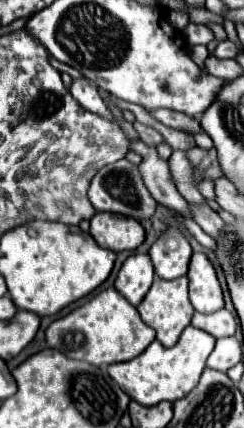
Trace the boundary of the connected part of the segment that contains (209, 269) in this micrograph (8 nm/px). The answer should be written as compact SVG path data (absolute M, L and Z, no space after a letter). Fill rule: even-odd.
M193 253L189 265L189 297L199 313L213 313L223 307L223 291L215 267L205 253Z

